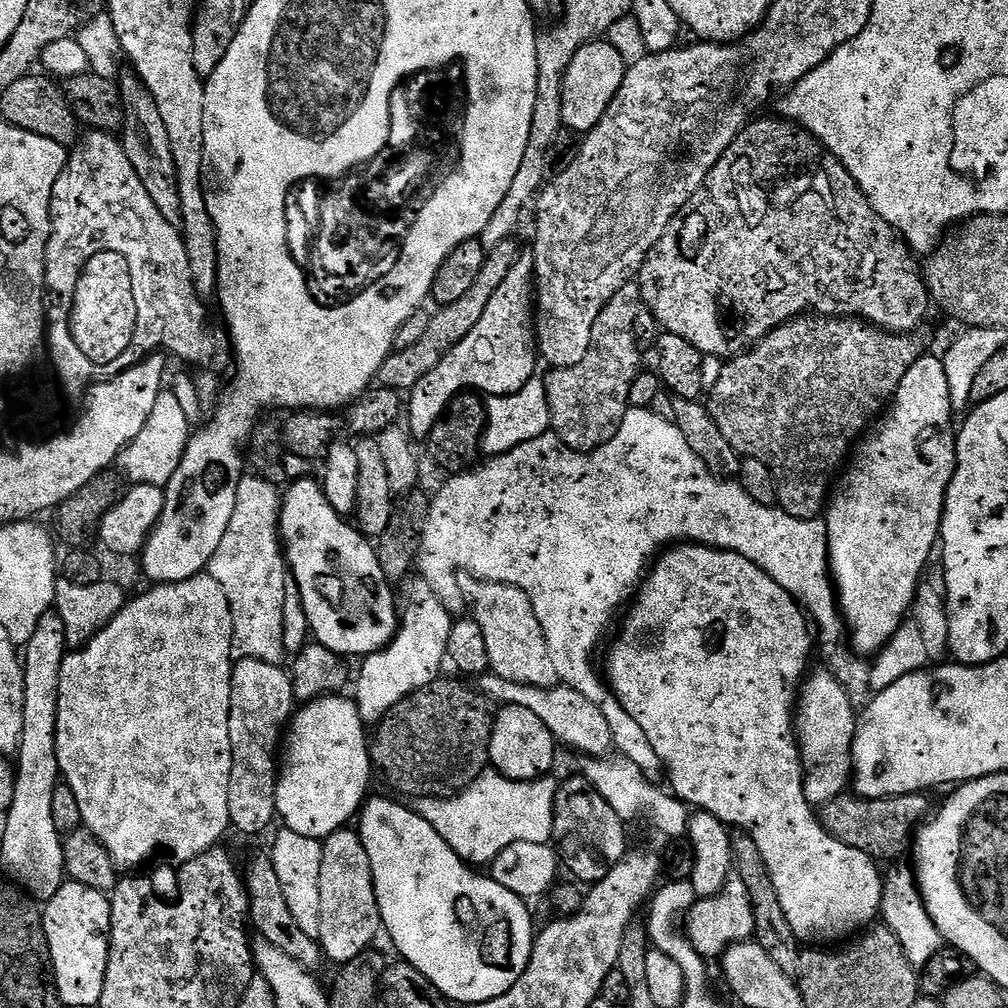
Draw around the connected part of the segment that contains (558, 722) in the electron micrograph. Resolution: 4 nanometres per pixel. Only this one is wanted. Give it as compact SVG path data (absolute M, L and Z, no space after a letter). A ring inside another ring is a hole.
M485 674L479 677L478 688L489 701L497 700L497 705L517 704L526 706L526 710L534 710L534 714L538 714L538 718L546 722L546 726L561 745L569 744L580 752L588 752L584 754L592 758L604 758L611 753L608 751L612 748L614 733L610 730L602 710L598 710L598 706L590 702L590 698L582 698L582 694L578 694L575 687L531 688L525 684L506 682L506 678L495 674Z

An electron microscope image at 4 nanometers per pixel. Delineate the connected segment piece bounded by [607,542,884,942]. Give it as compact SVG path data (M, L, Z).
M684 542L679 546L669 547L655 561L654 567L647 573L639 589L635 604L620 641L612 648L612 657L608 660L607 679L610 681L611 691L615 692L622 702L626 714L630 714L630 718L634 718L638 726L642 726L650 746L654 746L654 754L658 754L666 773L666 780L672 783L671 791L676 799L683 800L693 809L709 812L726 826L740 828L736 830L746 834L754 842L754 846L758 846L758 854L762 854L762 862L766 862L766 870L770 870L770 882L774 882L778 902L782 902L782 914L786 914L790 930L794 930L794 934L801 942L840 940L843 936L851 937L867 929L875 921L872 919L875 916L877 919L881 915L880 903L884 897L884 882L882 872L876 869L879 868L877 861L862 854L862 850L854 850L854 846L838 842L838 838L829 834L804 793L804 765L800 762L794 713L798 708L798 689L809 671L808 655L811 654L812 648L814 652L814 632L810 627L809 617L802 611L800 603L786 590L782 590L782 586L778 586L778 582L774 582L770 574L766 574L761 568L754 566L754 562L742 558L737 552L705 548L702 544Z

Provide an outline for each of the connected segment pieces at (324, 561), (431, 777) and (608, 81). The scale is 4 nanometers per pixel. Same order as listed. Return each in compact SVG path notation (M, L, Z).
M312 480L289 483L280 506L279 533L286 549L286 564L301 591L302 606L309 620L315 643L326 646L339 656L363 658L371 652L379 652L391 642L398 627L398 604L392 597L393 585L386 578L380 565L380 557L373 541L359 527L348 525L349 521L330 506L323 487Z
M447 678L435 680L430 686L410 693L375 725L376 736L374 732L370 740L372 763L375 771L388 779L390 787L397 788L404 796L447 798L466 791L485 772L490 764L488 751L494 712L488 709L489 701L475 687L472 688Z
M597 38L590 44L584 44L578 54L574 54L574 62L564 75L564 85L562 86L562 118L563 127L569 132L577 134L587 134L606 114L614 94L624 81L626 71L626 59L612 44L607 44L607 39Z

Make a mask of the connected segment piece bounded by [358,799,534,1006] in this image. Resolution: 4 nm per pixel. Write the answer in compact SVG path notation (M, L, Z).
M369 799L359 813L359 820L360 841L362 846L366 846L366 858L370 858L370 870L374 874L374 894L378 898L380 922L386 936L388 932L393 946L400 951L399 959L405 964L414 966L421 972L444 995L444 999L449 1002L457 1000L460 1004L475 1006L478 1002L490 1002L490 998L498 998L502 994L506 994L506 990L510 990L514 986L514 982L518 982L518 978L522 978L522 974L532 957L534 928L532 932L532 916L528 913L527 906L524 905L527 903L510 890L506 890L506 886L498 886L498 882L492 879L491 875L484 874L484 876L479 876L476 873L479 871L475 867L470 866L468 861L458 854L454 854L454 850L450 850L450 846L446 846L442 834L438 834L438 830L434 830L434 826L430 826L419 811L412 809L411 812L406 805L395 804L392 800Z

